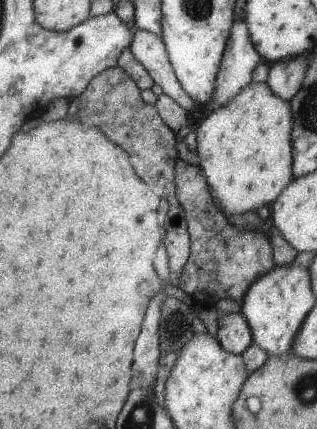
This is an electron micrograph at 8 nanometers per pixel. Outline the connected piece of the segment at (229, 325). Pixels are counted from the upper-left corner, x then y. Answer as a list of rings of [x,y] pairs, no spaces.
[[[228,313],[218,318],[215,337],[224,351],[240,354],[252,342],[252,334],[243,315]]]

